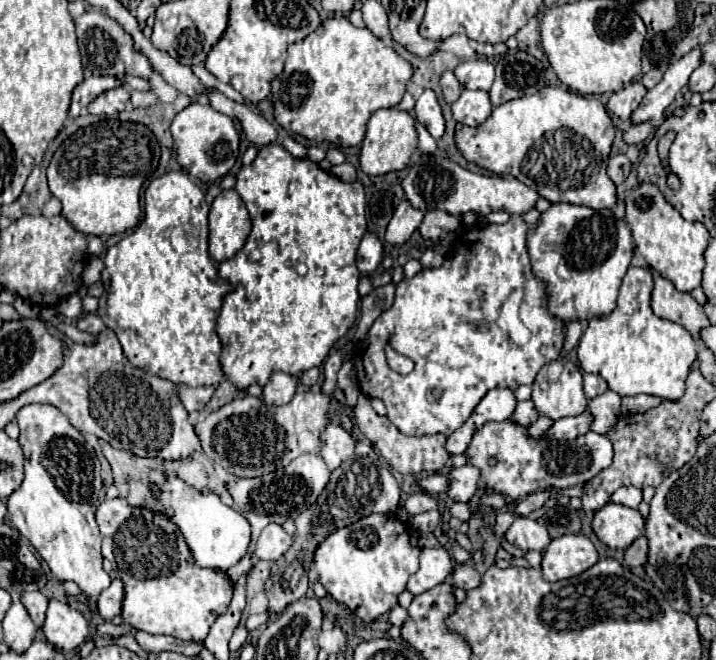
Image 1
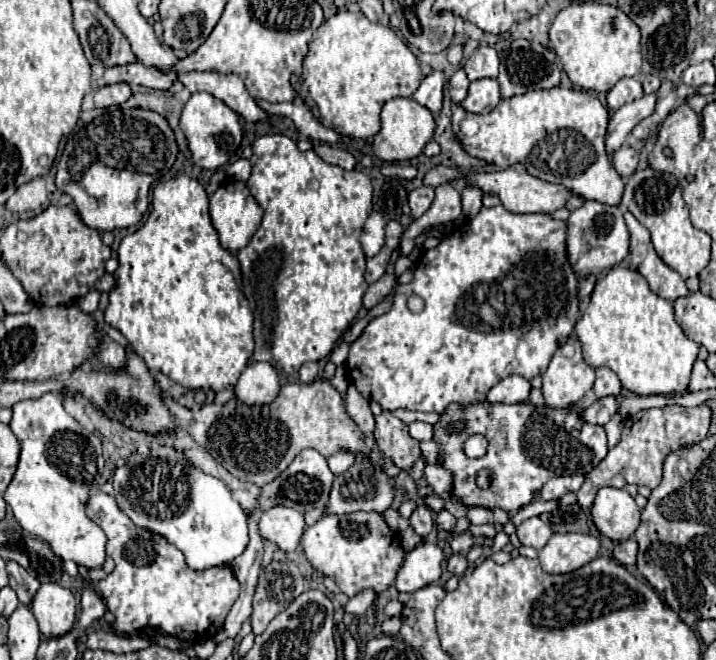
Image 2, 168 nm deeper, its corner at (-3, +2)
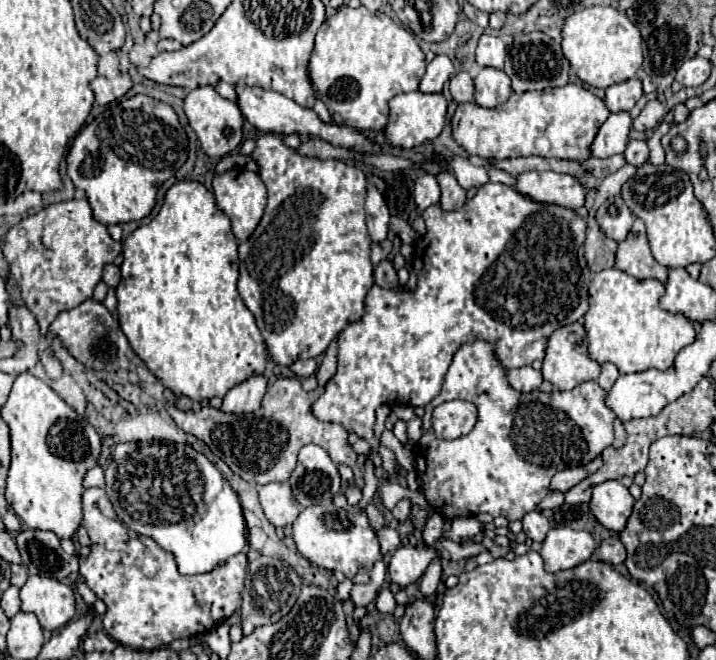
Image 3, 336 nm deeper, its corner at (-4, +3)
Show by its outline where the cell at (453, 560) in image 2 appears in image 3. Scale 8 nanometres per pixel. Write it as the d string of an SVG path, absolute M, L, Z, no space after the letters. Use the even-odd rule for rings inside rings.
M437 540L435 544L437 544L437 548L441 550L441 558L443 558L443 560L451 560L451 562L459 562L459 560L477 556L477 554L483 550L483 546L479 546L477 542L455 544L455 542L451 542L451 540Z

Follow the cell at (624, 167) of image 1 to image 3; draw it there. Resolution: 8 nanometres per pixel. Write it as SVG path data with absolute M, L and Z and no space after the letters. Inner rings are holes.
M631 140L627 144L627 150L625 150L625 162L627 164L633 164L633 166L641 166L645 164L649 158L649 148L645 142L641 140Z

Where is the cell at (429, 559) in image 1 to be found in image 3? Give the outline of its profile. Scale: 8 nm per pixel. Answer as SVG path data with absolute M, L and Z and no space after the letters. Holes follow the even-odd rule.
M399 546L391 556L389 568L387 568L391 580L401 588L407 588L409 584L417 582L425 574L433 556L435 556L435 548L431 546L421 546L421 548Z

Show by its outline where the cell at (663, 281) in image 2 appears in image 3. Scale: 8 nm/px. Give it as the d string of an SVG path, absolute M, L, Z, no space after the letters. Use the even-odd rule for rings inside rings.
M635 218L629 236L619 244L615 268L631 274L637 280L655 278L659 282L667 282L667 268L655 262L641 218Z

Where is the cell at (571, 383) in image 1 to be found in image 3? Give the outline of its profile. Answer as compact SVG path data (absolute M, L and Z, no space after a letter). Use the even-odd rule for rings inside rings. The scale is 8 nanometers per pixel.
M575 322L575 324L569 324L569 326L561 326L559 330L555 330L549 336L549 344L547 344L547 350L545 350L541 374L557 390L573 390L575 386L579 386L583 382L597 380L599 370L601 370L601 366L587 358L587 344L585 344L583 324Z

